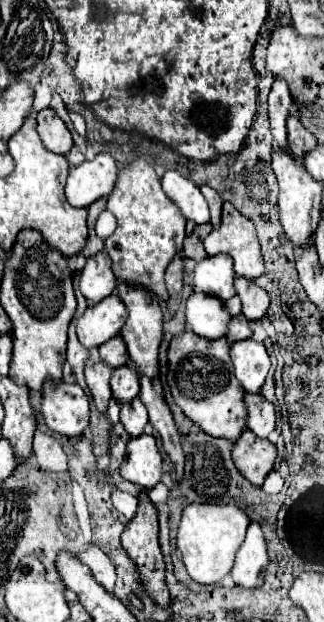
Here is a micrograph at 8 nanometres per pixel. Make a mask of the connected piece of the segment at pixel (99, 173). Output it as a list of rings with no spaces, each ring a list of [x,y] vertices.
[[[98,153],[92,161],[84,161],[70,169],[66,181],[66,199],[74,207],[90,207],[100,197],[108,197],[116,183],[116,163],[110,153]]]

